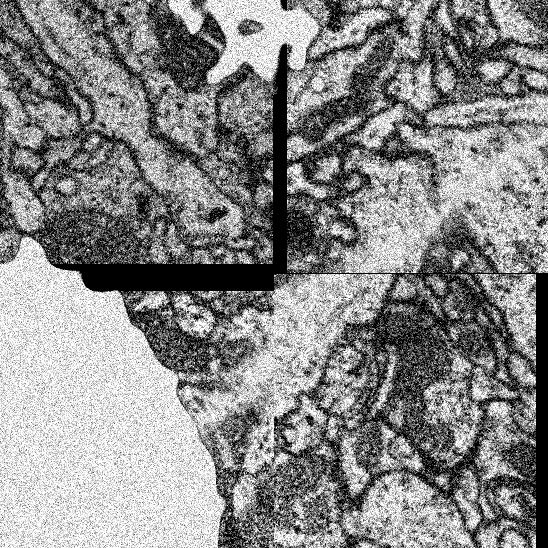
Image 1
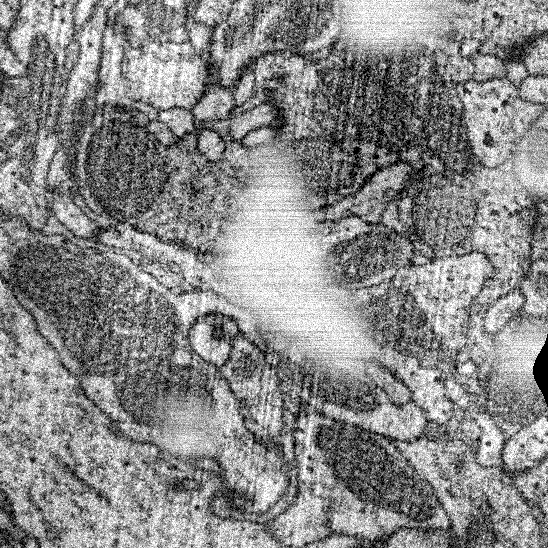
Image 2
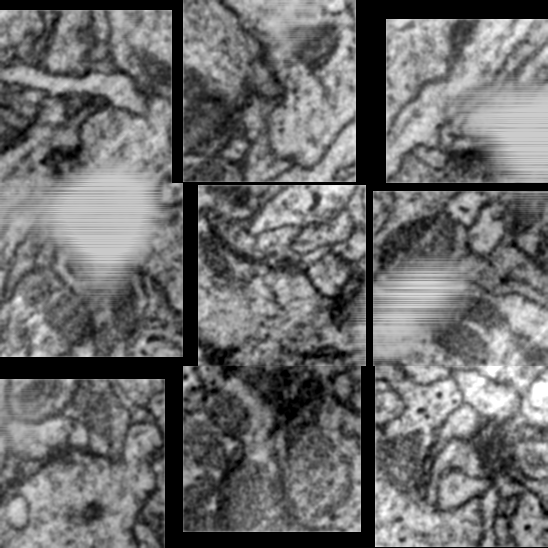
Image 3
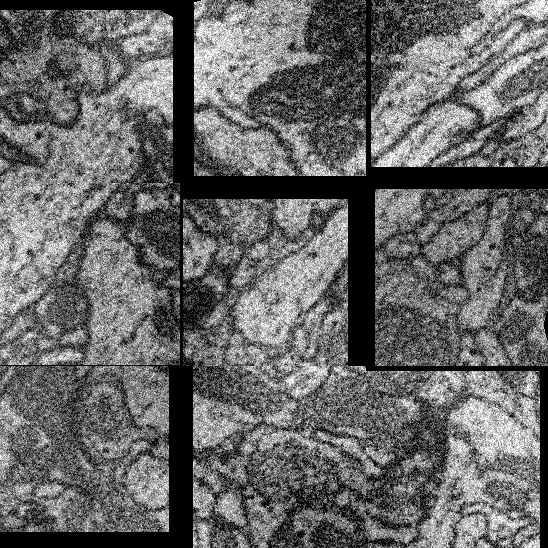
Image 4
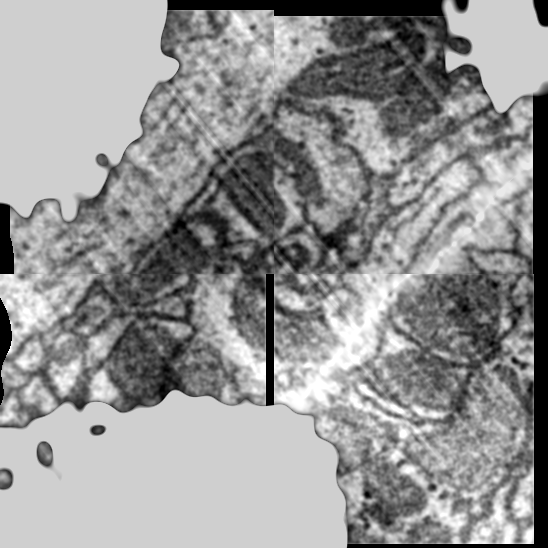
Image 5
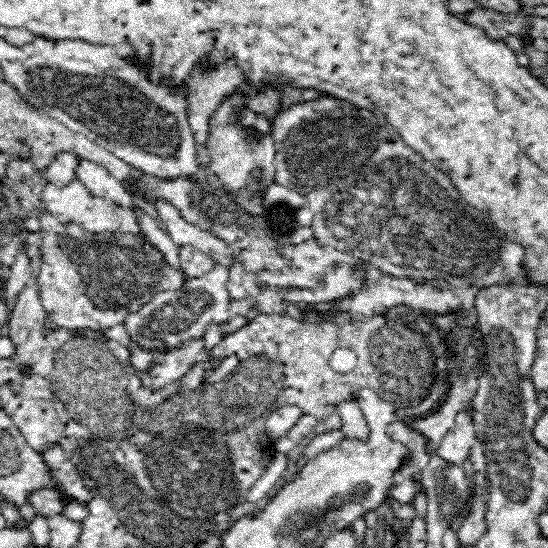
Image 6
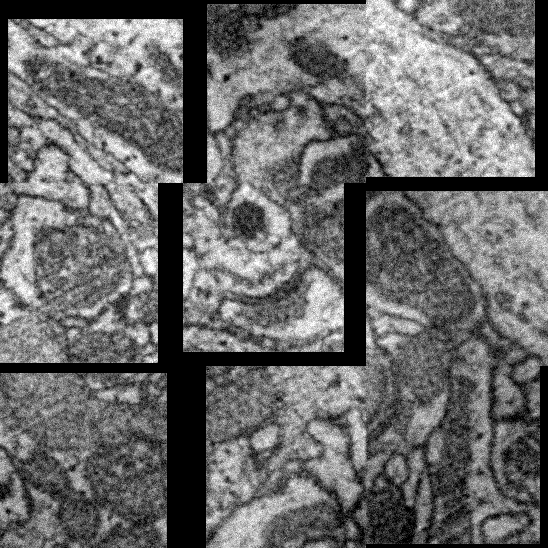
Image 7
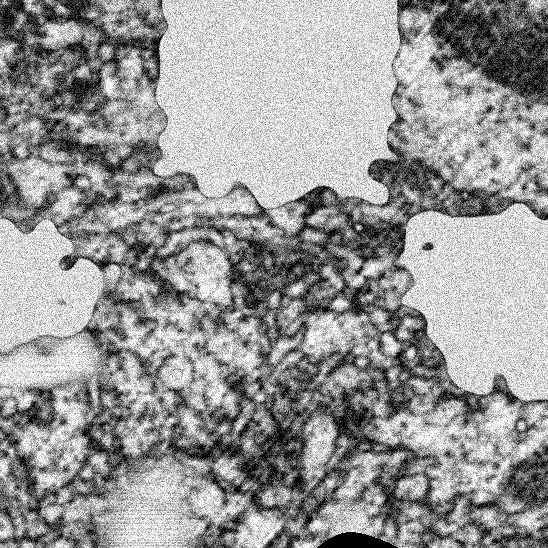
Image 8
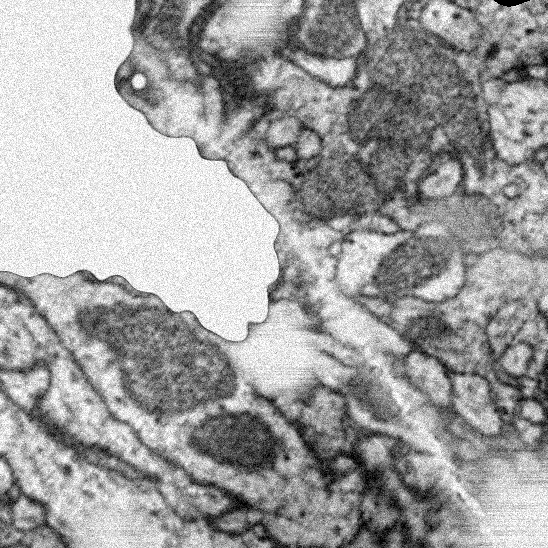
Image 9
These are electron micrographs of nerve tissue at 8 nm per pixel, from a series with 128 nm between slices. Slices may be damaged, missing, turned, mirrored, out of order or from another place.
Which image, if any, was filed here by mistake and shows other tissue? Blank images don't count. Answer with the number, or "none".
8

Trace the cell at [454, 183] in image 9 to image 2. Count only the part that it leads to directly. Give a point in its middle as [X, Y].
[368, 203]

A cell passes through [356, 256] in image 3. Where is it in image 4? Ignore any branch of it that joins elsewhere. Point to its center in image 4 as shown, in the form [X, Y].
[312, 323]

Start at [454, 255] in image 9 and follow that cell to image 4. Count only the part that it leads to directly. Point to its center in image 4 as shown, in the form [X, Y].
[277, 303]

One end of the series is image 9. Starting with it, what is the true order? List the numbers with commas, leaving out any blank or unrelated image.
9, 2, 6, 7, 5, 4, 1, 3

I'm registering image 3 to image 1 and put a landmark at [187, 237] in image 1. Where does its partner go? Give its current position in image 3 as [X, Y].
[335, 224]

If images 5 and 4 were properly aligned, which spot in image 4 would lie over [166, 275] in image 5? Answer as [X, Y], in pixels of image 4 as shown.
[82, 321]

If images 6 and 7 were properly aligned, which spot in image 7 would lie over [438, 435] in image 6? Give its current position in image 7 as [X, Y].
[383, 468]

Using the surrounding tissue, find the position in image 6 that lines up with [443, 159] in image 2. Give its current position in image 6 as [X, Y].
[94, 435]

